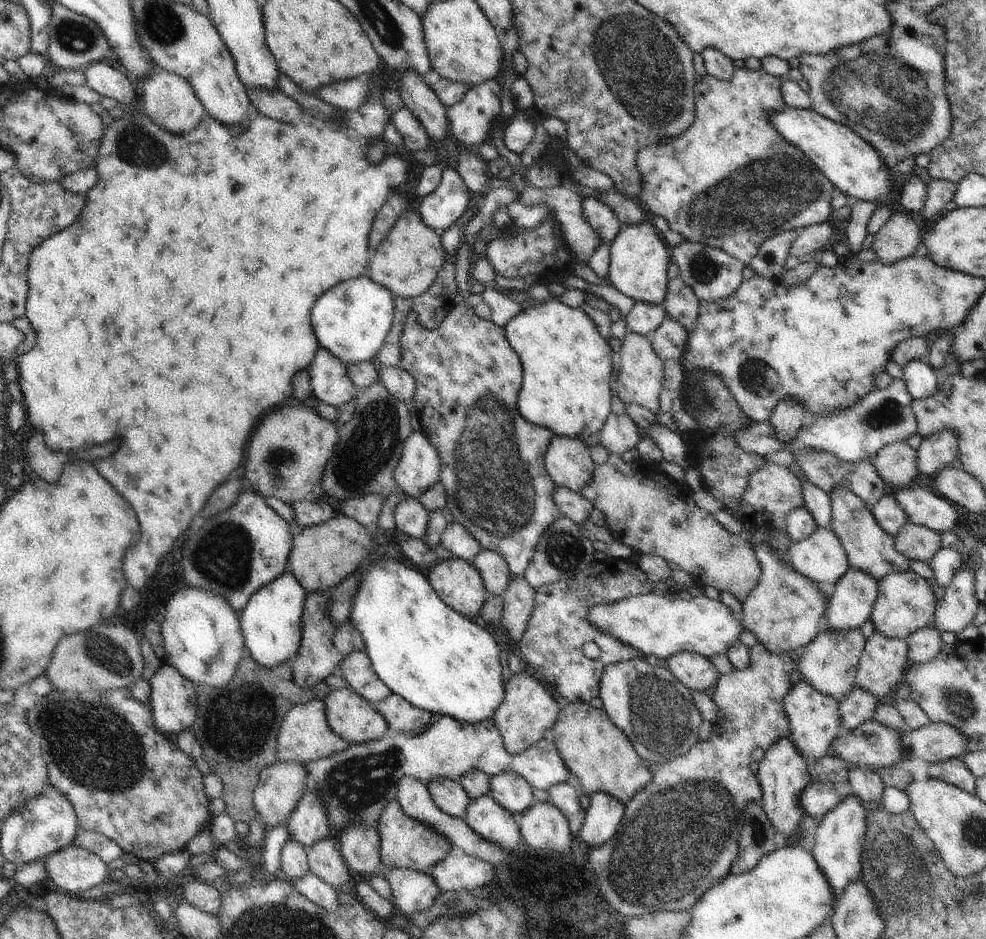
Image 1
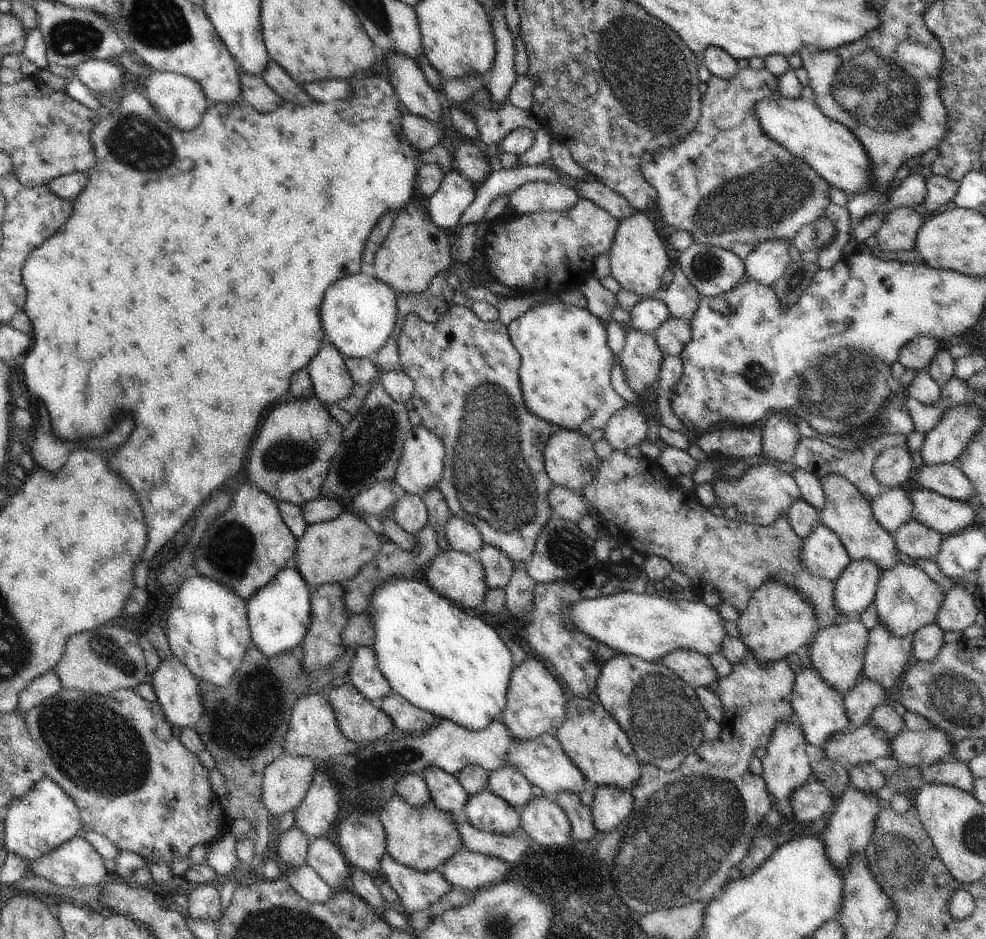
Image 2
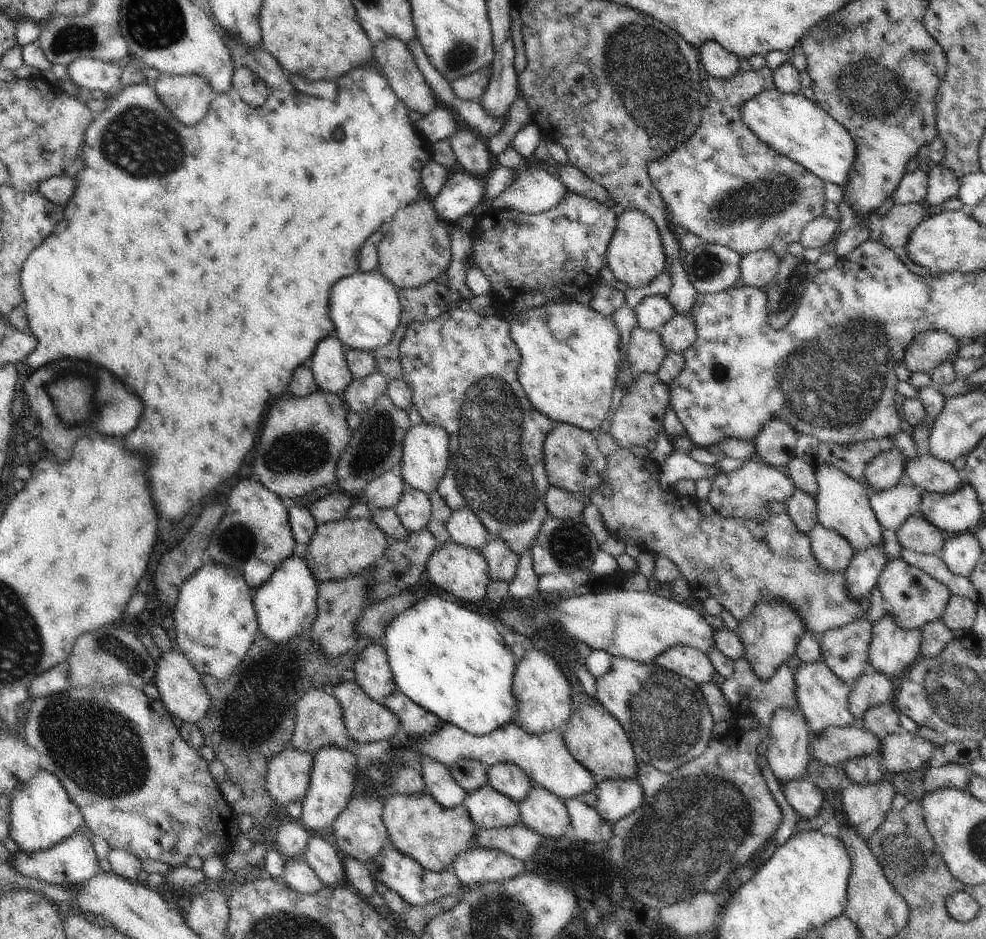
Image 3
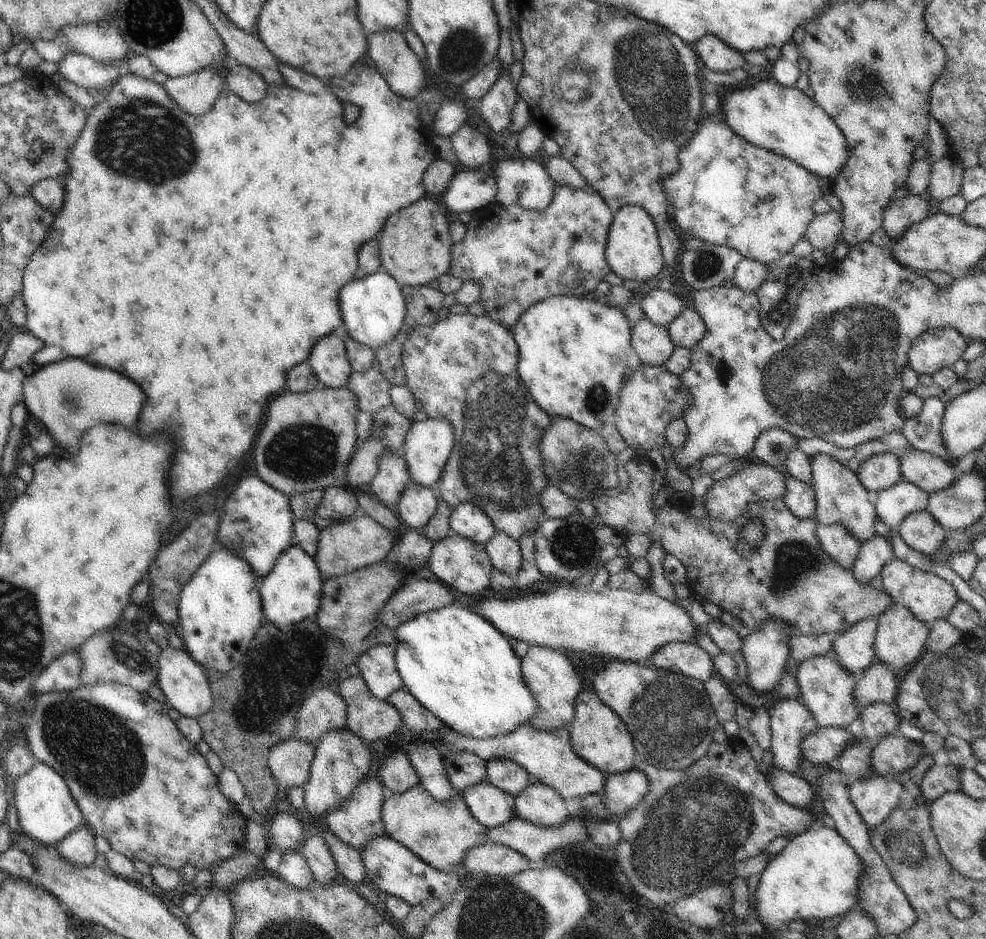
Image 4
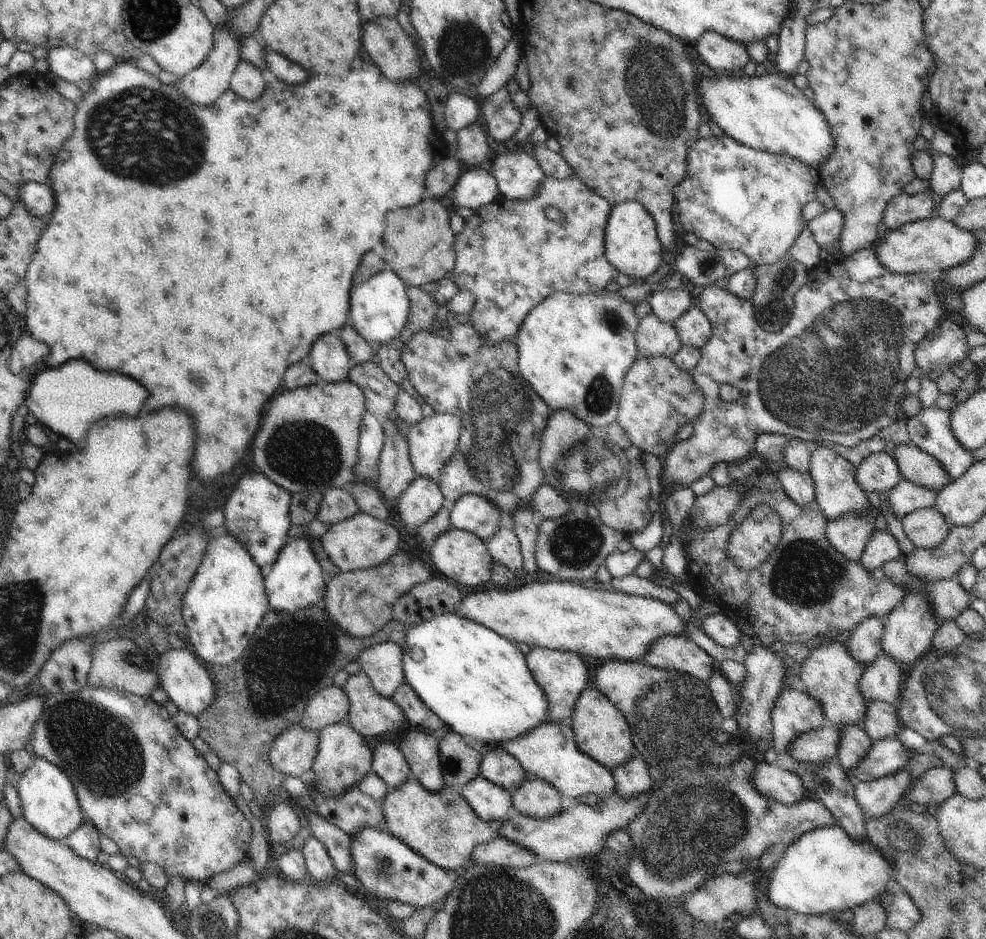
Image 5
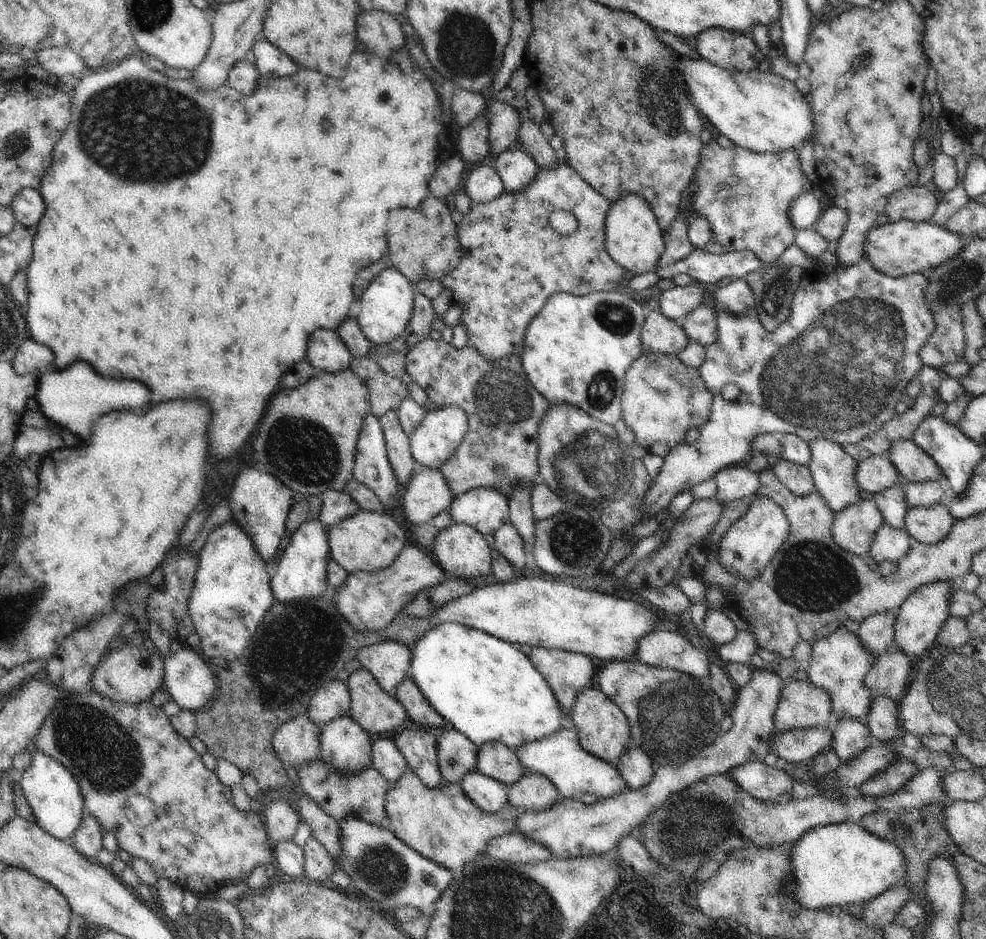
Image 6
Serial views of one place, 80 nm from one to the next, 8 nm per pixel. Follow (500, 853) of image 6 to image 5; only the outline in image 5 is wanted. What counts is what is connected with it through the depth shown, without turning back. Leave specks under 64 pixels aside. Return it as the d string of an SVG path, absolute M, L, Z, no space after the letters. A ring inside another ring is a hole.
M502 836L478 845L472 856L472 863L508 869L526 868L534 862L538 863L540 860L531 850Z

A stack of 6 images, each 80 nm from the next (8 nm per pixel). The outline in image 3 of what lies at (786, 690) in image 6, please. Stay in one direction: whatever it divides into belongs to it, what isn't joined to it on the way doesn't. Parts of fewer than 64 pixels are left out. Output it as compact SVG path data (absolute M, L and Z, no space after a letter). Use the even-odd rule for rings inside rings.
M775 710L769 726L766 757L768 761L767 766L770 766L778 782L793 781L794 779L807 776L807 766L810 759L812 760L808 753L811 737L811 728L800 710Z

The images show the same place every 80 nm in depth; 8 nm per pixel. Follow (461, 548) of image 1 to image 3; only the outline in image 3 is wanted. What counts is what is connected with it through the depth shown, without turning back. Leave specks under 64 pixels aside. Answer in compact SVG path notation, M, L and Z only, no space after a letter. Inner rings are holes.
M467 508L453 511L447 522L447 529L452 541L471 546L477 551L480 551L490 539L483 522L473 510Z

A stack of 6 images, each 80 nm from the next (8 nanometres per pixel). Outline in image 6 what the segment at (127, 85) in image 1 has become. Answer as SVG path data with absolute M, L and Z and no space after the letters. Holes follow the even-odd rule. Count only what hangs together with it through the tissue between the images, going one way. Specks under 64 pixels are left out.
M54 47L35 51L36 60L49 73L60 78L64 75L80 75L86 70L84 61L74 51Z

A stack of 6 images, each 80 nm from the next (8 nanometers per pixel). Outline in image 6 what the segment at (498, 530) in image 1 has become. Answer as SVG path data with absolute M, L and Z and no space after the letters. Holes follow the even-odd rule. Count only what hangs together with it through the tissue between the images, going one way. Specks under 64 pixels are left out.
M426 337L406 353L405 370L424 389L436 407L459 406L468 415L468 430L460 446L440 466L455 498L476 487L496 487L509 500L511 490L516 485L534 488L532 478L539 474L538 425L552 404L529 381L521 365L521 356L510 355L488 362L473 346L467 345L458 349L442 337L438 340Z

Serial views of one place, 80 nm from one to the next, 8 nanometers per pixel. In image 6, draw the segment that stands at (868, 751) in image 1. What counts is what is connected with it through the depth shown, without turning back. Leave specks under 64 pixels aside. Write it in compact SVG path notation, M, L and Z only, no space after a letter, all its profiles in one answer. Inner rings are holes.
M817 729L776 731L769 740L769 750L780 758L780 762L802 762L819 755L822 750L832 747L833 734L830 729L821 732Z

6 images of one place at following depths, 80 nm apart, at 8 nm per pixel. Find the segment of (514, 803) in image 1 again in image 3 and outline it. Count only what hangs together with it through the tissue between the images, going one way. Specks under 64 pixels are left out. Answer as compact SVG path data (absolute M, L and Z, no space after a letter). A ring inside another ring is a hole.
M498 763L487 769L488 784L520 804L533 787L531 778L514 763Z

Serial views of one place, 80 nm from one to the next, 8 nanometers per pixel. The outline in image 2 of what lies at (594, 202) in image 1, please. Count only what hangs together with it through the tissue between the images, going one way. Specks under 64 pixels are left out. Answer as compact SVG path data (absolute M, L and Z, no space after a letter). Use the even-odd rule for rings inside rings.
M580 197L573 207L563 211L544 211L520 215L518 212L503 212L491 220L485 234L482 249L485 270L492 280L514 289L517 297L533 294L556 294L580 288L590 276L594 276L595 260L609 252L619 221L592 199Z

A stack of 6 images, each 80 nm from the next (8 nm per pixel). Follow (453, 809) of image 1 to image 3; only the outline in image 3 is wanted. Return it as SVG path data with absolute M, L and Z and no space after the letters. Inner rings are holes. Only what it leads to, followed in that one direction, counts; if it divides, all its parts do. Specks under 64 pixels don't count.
M434 758L421 760L421 775L426 785L426 792L444 808L462 805L467 792L454 780L449 768Z

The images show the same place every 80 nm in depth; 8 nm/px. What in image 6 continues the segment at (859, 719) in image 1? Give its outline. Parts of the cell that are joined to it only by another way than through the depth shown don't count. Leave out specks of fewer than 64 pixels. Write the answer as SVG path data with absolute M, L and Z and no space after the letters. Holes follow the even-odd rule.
M892 648L883 652L866 673L865 683L872 697L882 695L896 700L906 684L910 682L912 664L908 655L900 649Z

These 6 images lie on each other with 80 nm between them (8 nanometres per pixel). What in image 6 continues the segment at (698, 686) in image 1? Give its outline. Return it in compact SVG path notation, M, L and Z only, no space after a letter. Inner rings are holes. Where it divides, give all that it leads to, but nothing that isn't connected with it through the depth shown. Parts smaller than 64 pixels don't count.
M654 630L639 640L635 660L655 667L681 670L695 677L708 678L711 655L696 649L683 633Z

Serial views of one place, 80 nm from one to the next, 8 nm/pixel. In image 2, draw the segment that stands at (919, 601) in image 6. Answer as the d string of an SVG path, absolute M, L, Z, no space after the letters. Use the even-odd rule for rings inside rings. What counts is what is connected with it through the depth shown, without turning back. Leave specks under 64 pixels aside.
M884 623L869 630L862 678L874 679L888 690L898 684L913 662L914 635L893 635Z

